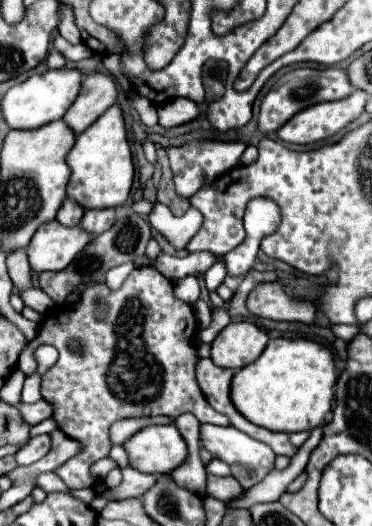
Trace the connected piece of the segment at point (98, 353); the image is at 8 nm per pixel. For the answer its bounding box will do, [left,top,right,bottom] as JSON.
[16,268,228,490]

